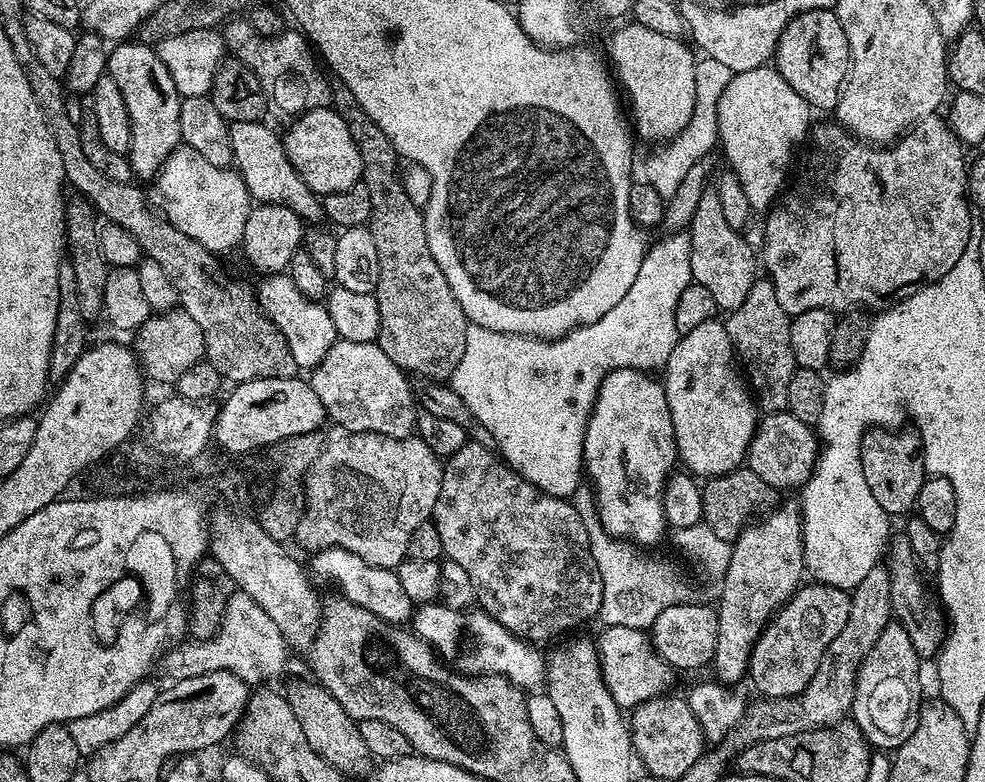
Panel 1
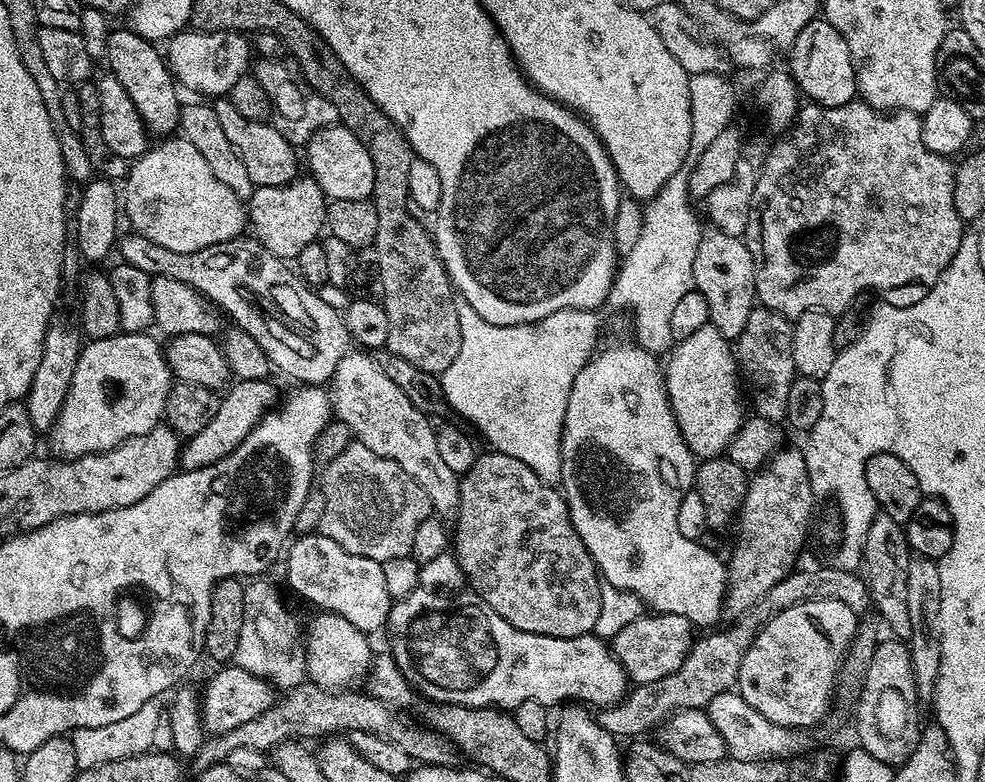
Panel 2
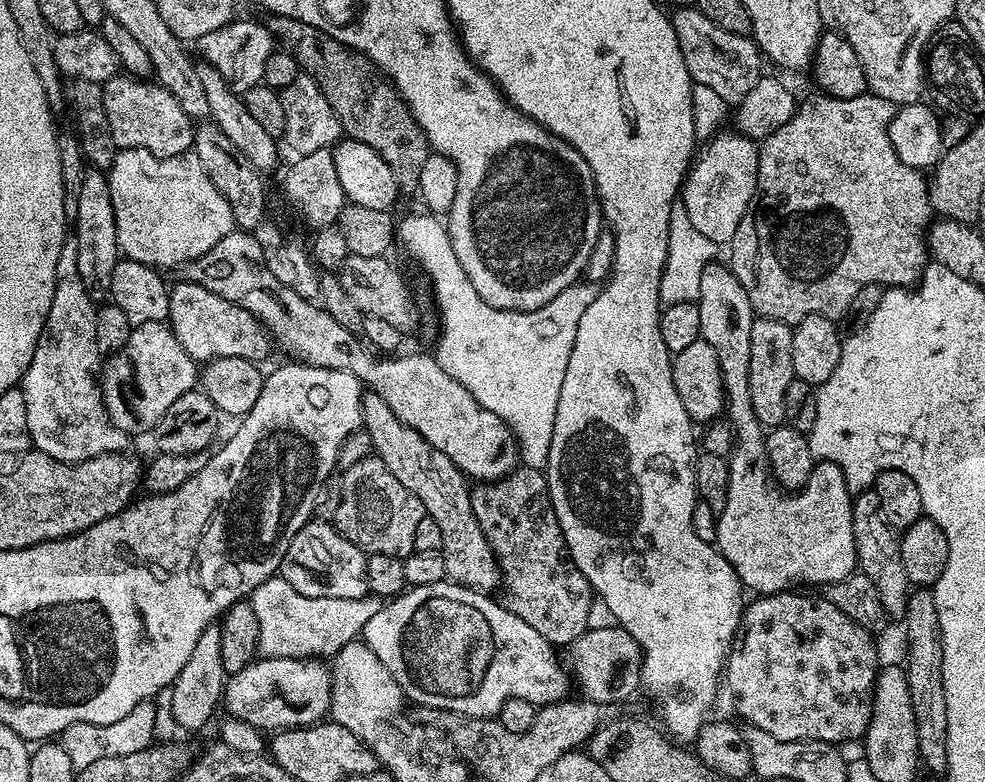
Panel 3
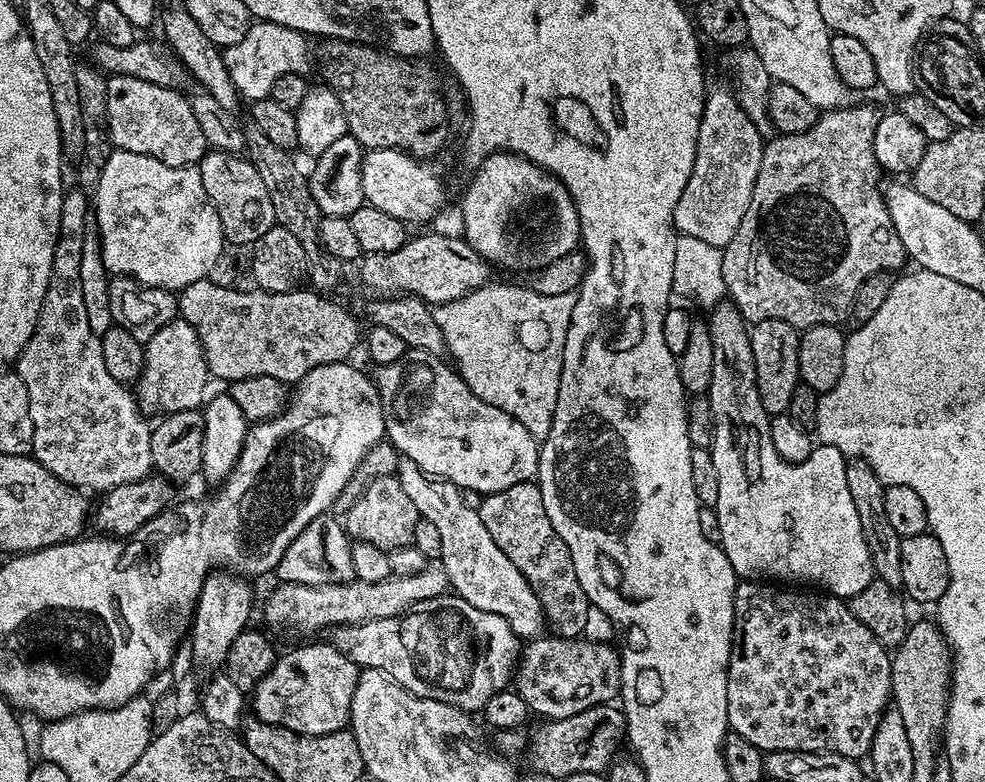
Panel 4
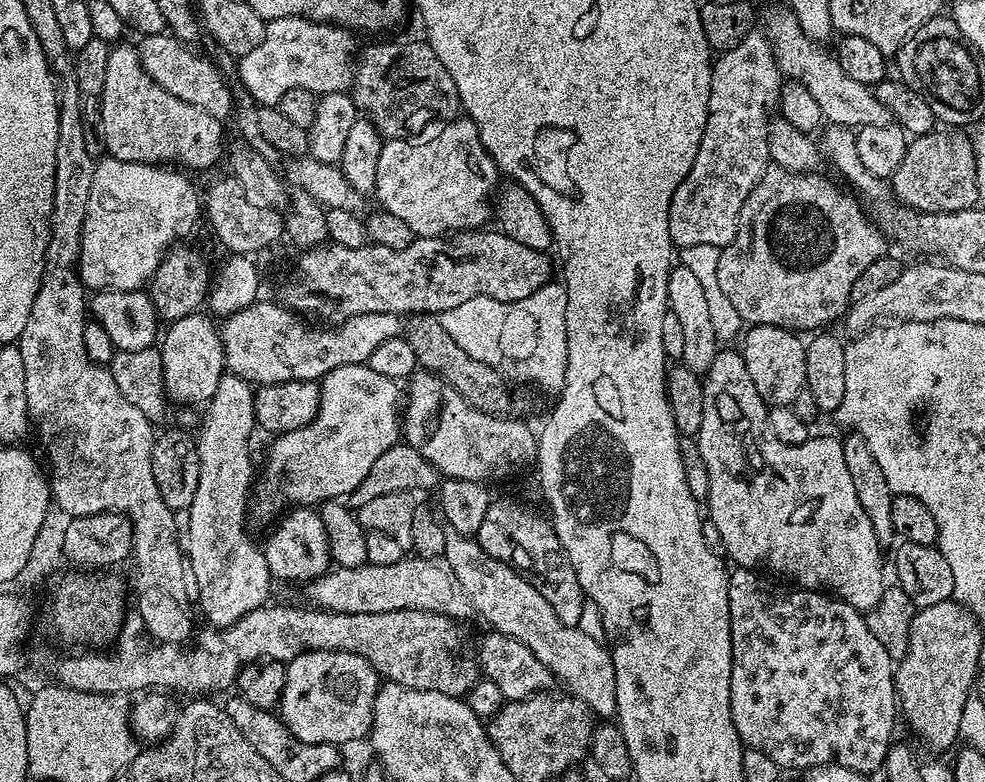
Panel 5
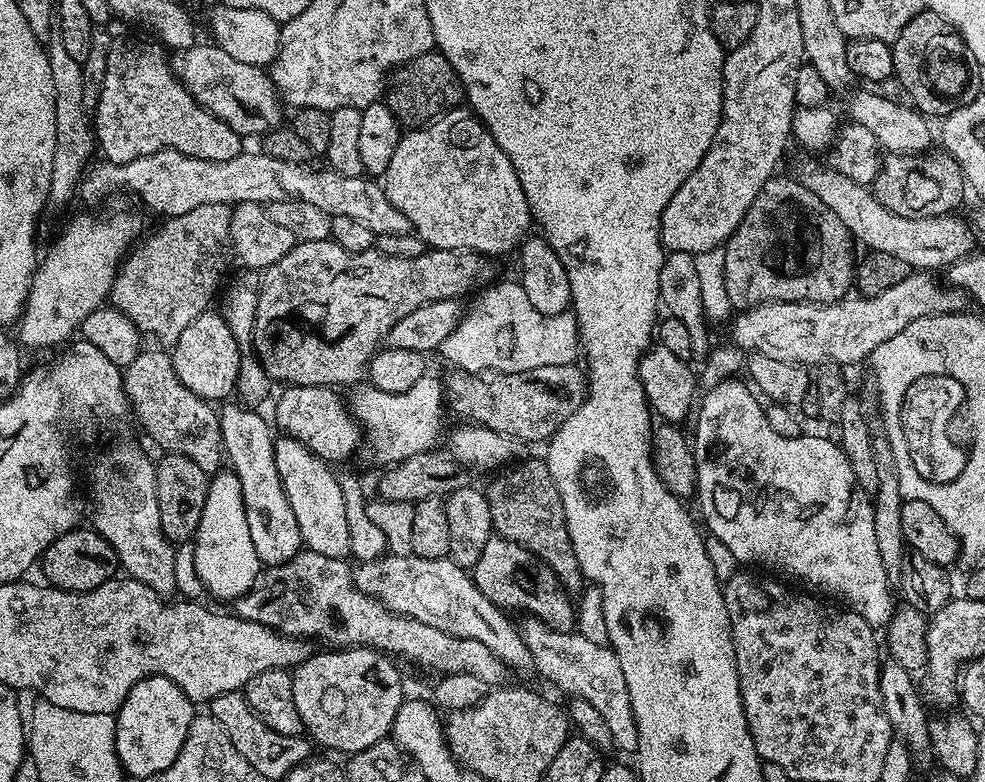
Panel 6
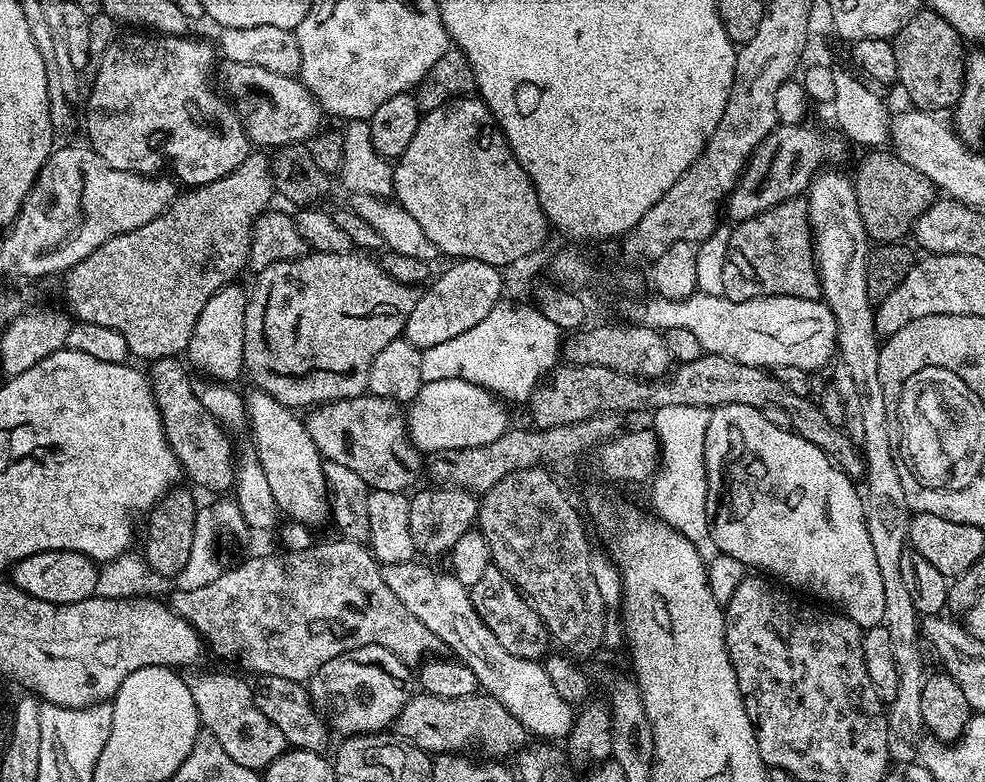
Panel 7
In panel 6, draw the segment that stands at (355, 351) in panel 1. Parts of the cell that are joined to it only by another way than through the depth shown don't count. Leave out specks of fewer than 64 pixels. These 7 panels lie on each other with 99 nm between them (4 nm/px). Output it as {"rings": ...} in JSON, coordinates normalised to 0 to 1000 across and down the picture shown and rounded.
{"rings":[[[536,790],[533,794],[532,799],[527,799],[526,807],[534,831],[538,831],[540,854],[548,858],[562,879],[577,885],[578,891],[586,890],[599,898],[599,903],[603,903],[603,908],[607,908],[607,913],[615,918],[624,960],[645,963],[648,954],[648,928],[640,903],[640,882],[636,882],[631,847],[627,847],[620,827],[603,825],[586,806],[565,808],[546,792]]]}

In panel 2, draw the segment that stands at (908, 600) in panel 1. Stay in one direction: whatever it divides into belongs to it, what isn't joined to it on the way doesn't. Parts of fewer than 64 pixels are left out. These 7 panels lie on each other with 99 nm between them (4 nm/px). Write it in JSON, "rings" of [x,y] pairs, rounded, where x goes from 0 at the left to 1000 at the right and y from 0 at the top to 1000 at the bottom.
{"rings":[[[890,653],[883,673],[875,680],[875,738],[881,747],[884,776],[893,781],[894,790],[906,807],[903,809],[910,816],[921,816],[924,811],[924,785],[920,780],[920,729],[924,702],[919,685],[919,676],[907,670],[906,664],[895,653]]]}

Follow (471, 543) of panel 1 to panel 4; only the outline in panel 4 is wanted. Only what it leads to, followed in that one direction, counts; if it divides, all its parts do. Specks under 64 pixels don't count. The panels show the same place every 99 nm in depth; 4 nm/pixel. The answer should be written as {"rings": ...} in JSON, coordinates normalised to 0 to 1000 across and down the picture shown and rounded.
{"rings":[[[547,618],[523,619],[514,627],[494,630],[488,639],[491,641],[485,645],[485,653],[489,673],[497,678],[497,688],[506,693],[506,703],[510,703],[510,708],[530,729],[534,744],[538,744],[559,807],[565,813],[592,815],[598,770],[587,744],[587,734],[583,734],[583,719],[579,703],[575,703],[575,693],[566,688],[566,678],[562,678],[558,662],[554,662]]]}

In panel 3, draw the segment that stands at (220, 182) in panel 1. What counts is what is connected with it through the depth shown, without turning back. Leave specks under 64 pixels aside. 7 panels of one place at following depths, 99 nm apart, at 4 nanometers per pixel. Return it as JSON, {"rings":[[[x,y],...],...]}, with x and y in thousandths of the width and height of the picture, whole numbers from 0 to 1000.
{"rings":[[[123,189],[108,224],[112,238],[112,258],[116,263],[120,315],[131,332],[150,338],[159,345],[179,345],[189,335],[205,330],[209,320],[214,320],[220,309],[229,304],[229,299],[238,295],[238,274],[234,269],[234,258],[229,258],[221,238],[213,233],[198,193],[192,192],[183,199],[164,202],[152,197],[152,192]]]}

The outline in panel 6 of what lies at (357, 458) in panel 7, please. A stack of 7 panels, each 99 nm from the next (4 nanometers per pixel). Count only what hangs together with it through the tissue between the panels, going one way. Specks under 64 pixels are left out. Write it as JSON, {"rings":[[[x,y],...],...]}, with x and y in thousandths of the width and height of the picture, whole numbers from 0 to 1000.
{"rings":[[[297,491],[287,497],[288,503],[280,512],[280,537],[278,542],[287,556],[310,568],[320,583],[334,591],[353,588],[357,577],[368,568],[368,549],[361,541],[350,508],[344,506],[337,494],[303,494]]]}

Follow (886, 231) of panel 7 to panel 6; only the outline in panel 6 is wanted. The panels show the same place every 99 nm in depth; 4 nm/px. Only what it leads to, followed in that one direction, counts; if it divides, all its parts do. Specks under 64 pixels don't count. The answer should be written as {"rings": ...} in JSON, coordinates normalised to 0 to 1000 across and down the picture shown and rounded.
{"rings":[[[952,194],[941,196],[901,196],[895,203],[892,215],[892,220],[889,224],[888,233],[885,237],[886,246],[891,253],[893,261],[899,263],[902,269],[906,269],[908,274],[913,274],[920,279],[934,279],[934,277],[948,277],[948,276],[958,276],[972,270],[971,267],[979,256],[979,240],[981,246],[981,231],[979,229],[979,223],[975,215],[975,210],[972,208],[966,199],[963,199],[962,196]]]}

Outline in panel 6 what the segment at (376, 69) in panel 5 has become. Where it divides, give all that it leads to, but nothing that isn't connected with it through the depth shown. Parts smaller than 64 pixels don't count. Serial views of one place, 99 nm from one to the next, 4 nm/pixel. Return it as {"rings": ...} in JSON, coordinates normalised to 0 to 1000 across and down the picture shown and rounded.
{"rings":[[[440,64],[420,74],[397,93],[396,106],[392,113],[392,132],[407,160],[417,166],[438,159],[456,138],[464,137],[470,120],[471,113],[455,75],[446,64]]]}

